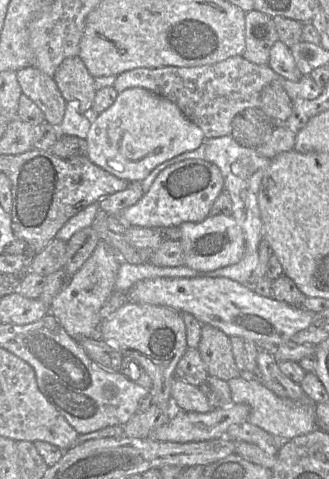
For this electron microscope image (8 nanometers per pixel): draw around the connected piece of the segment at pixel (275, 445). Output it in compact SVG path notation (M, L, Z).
M249 422L231 425L221 439L244 441L255 444L266 453L271 455L277 455L282 447L282 442L288 441L284 439L278 439L260 427Z

